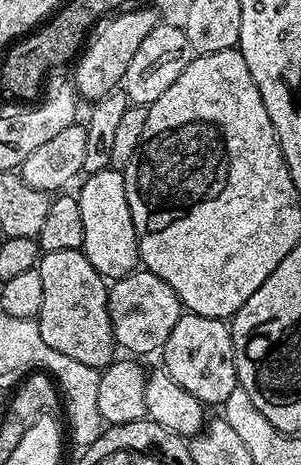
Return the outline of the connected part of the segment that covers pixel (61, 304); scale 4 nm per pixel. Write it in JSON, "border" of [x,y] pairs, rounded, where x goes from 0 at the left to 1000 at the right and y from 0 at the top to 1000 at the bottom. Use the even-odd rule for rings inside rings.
{"border":[[[259,535],[146,544],[126,576],[140,591],[140,669],[126,684],[140,729],[179,755],[206,755],[206,763],[233,763],[233,772],[259,772],[286,789],[355,794],[389,766],[392,744],[365,695],[349,598],[312,583],[299,557]]]}

